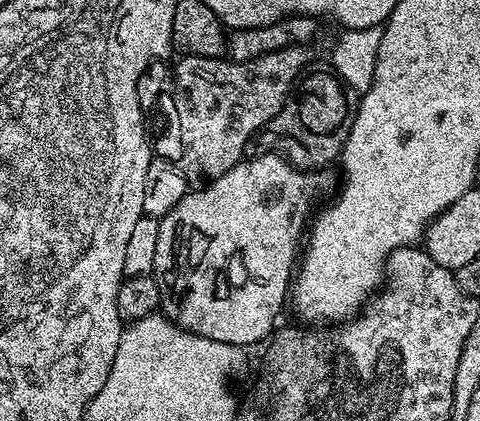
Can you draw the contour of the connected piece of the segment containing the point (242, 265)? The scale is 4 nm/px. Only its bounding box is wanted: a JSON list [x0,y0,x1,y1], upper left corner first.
[152,152,339,347]

